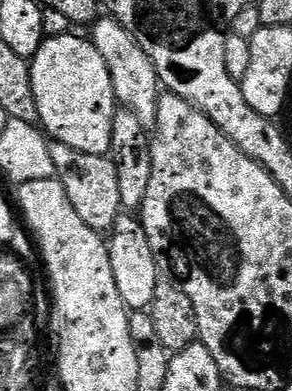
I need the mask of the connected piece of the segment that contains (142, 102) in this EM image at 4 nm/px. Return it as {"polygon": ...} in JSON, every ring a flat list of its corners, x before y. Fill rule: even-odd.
{"polygon":[[99,18,94,21,92,31,96,50,100,50,100,58,104,58,104,66,108,66,108,74,112,78,115,101,123,109,136,114,147,130,153,129,158,113,160,81,152,58,144,54,140,42,136,42,134,35,116,19]]}

